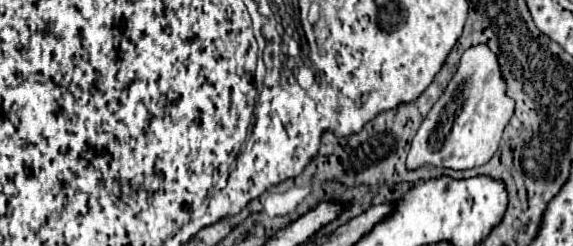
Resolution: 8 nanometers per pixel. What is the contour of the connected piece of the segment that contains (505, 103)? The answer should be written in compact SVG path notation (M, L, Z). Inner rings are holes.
M487 44L467 48L451 82L415 134L407 158L407 168L433 164L463 170L485 164L495 154L501 132L513 116L513 108L515 102L511 96L507 96L507 80L503 80L495 52Z

